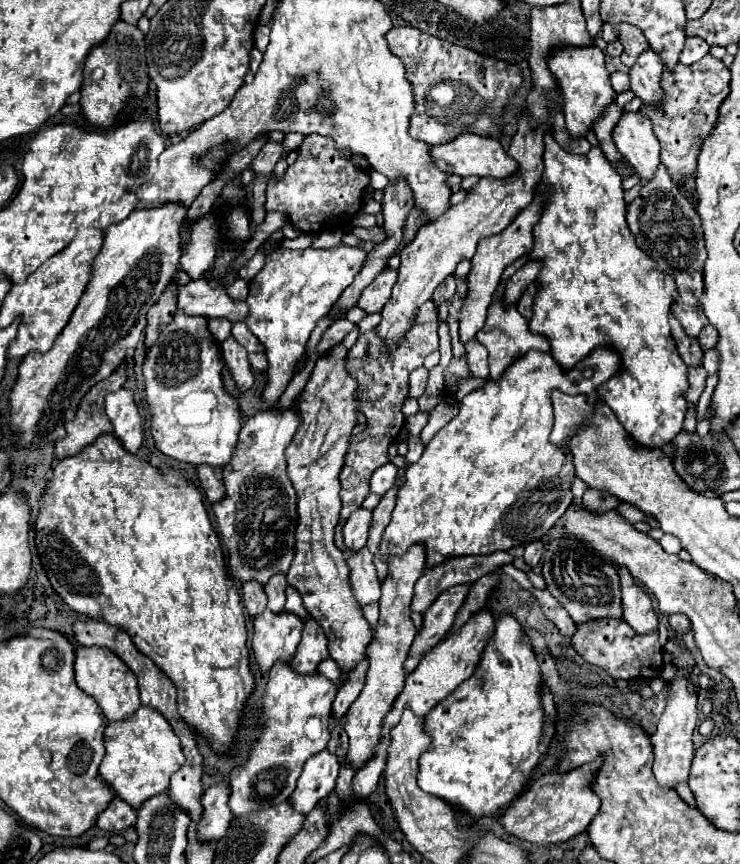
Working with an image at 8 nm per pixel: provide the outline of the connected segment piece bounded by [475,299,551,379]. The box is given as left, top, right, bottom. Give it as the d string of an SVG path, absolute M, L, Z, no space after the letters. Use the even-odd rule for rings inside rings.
M499 299L499 301L495 301L495 303L489 305L487 321L485 321L483 329L475 335L475 339L481 345L485 345L487 351L489 351L489 369L491 369L489 377L491 379L497 379L511 363L515 363L519 357L523 357L531 349L543 351L543 353L549 353L551 351L547 337L537 335L537 333L531 333L527 319L517 311L515 305L505 305L503 299Z

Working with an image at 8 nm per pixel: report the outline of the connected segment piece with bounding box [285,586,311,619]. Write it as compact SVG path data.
M288 586L286 589L286 605L285 608L298 615L301 619L308 619L310 614L303 606L300 593L293 587Z

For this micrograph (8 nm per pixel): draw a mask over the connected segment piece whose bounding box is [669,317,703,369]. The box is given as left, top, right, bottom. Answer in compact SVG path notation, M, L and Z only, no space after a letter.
M669 317L669 323L671 323L671 335L673 335L675 343L677 343L679 355L685 361L685 365L693 367L693 369L701 367L701 363L703 363L703 349L697 343L697 339L687 337L687 333L683 333L683 327L679 325L679 321L675 317Z

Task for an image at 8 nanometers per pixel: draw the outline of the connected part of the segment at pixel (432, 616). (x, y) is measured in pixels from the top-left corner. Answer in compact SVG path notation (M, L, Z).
M463 583L443 591L441 597L437 597L435 603L423 613L423 629L417 633L411 645L409 657L405 661L405 673L411 673L421 661L421 655L433 649L433 645L437 645L437 641L441 641L441 637L451 629L457 611L463 607L469 595L469 587L469 583Z

